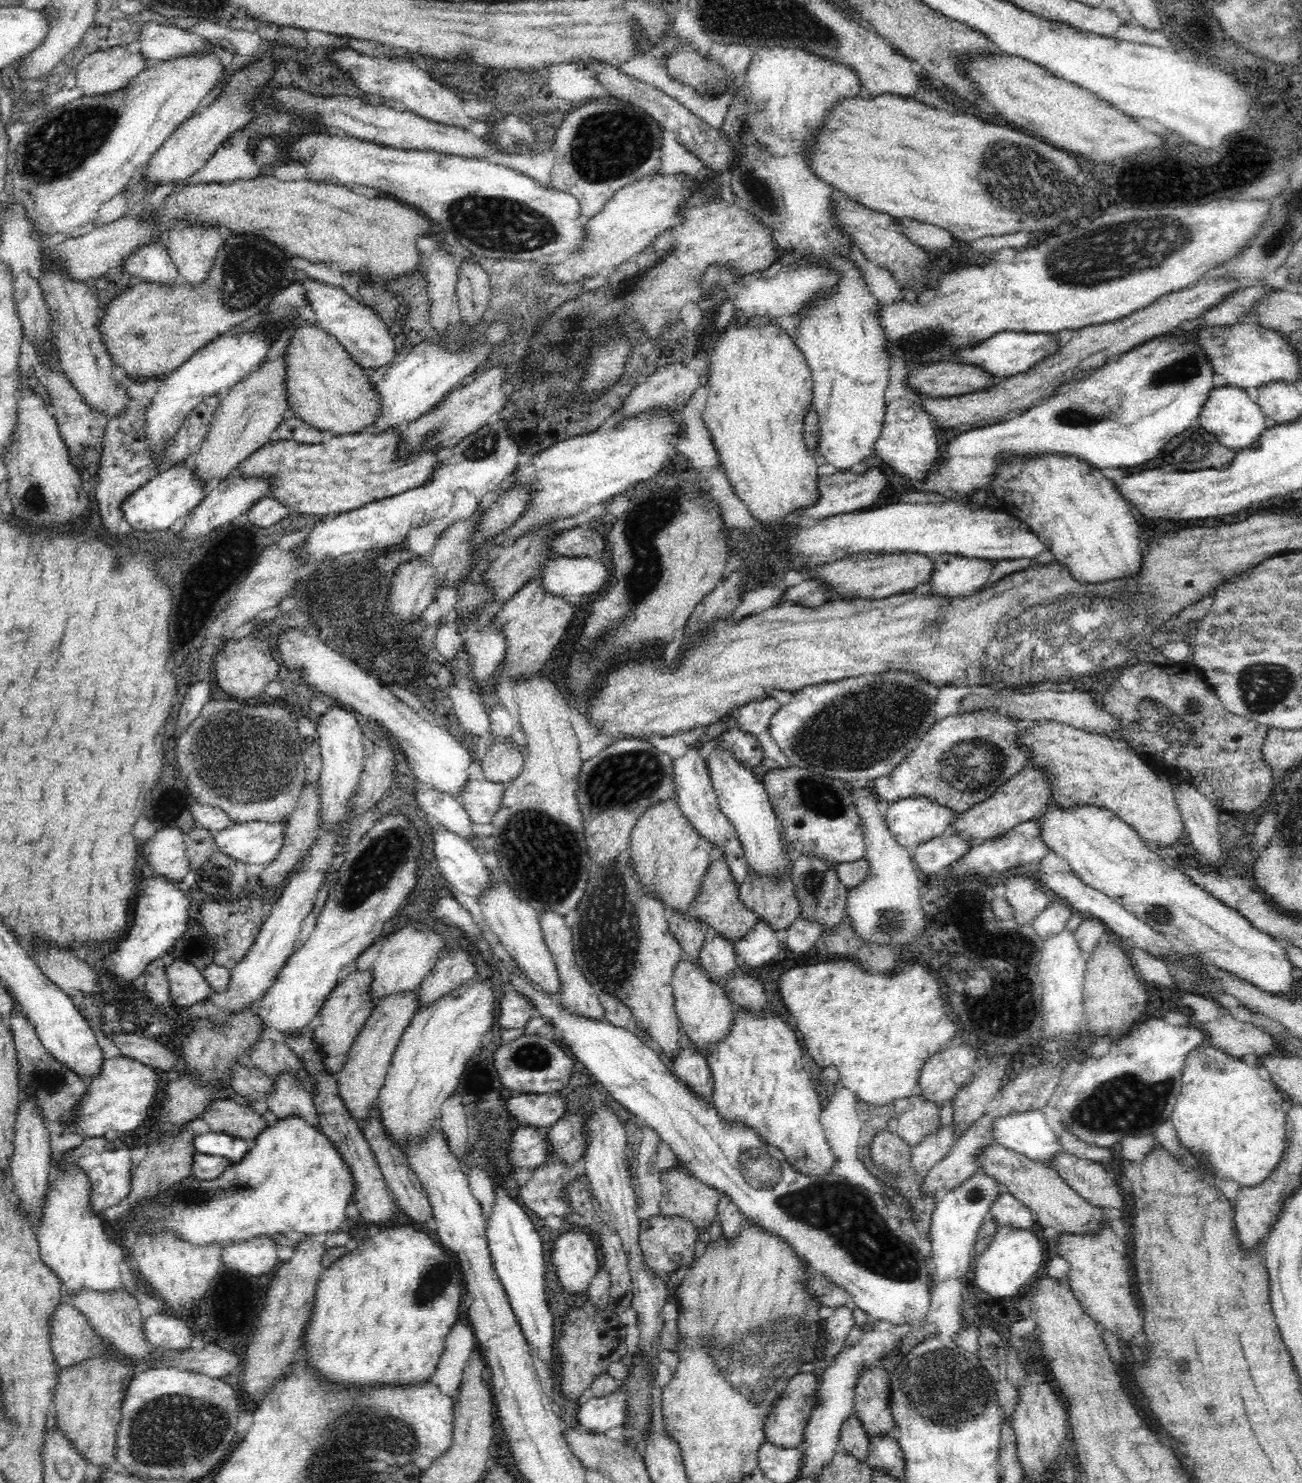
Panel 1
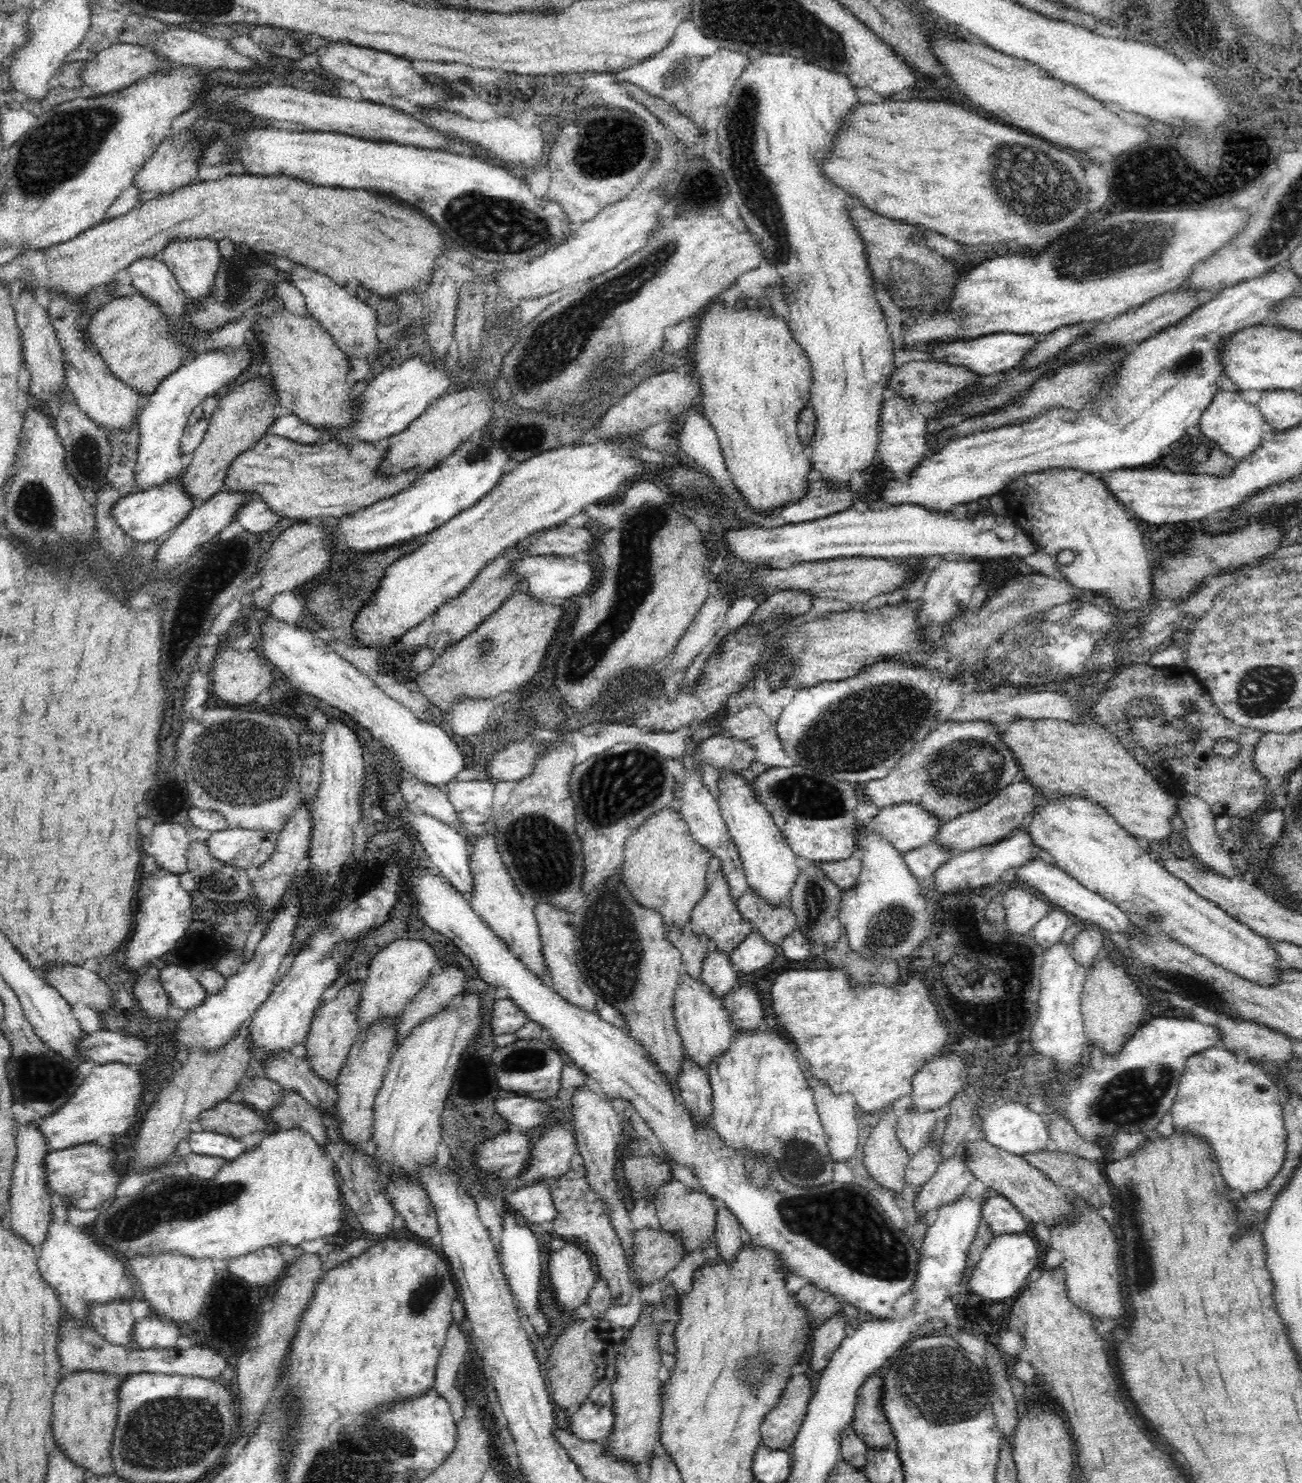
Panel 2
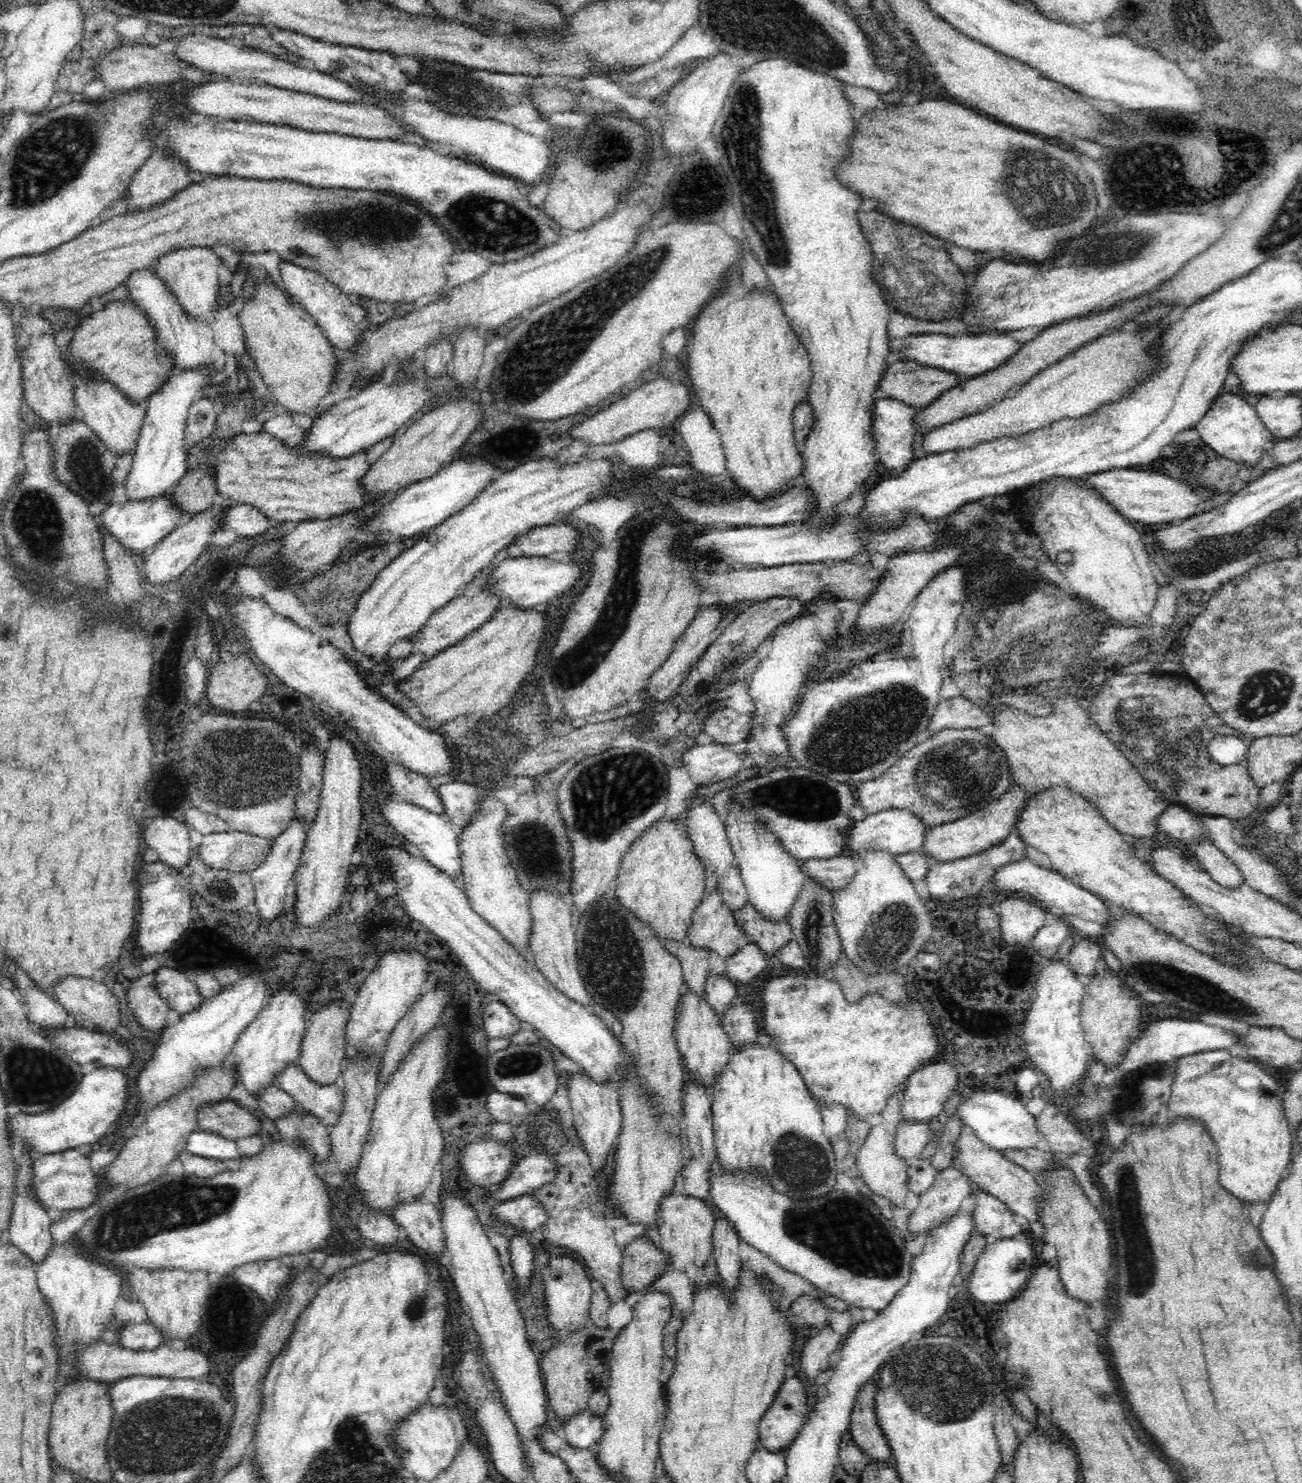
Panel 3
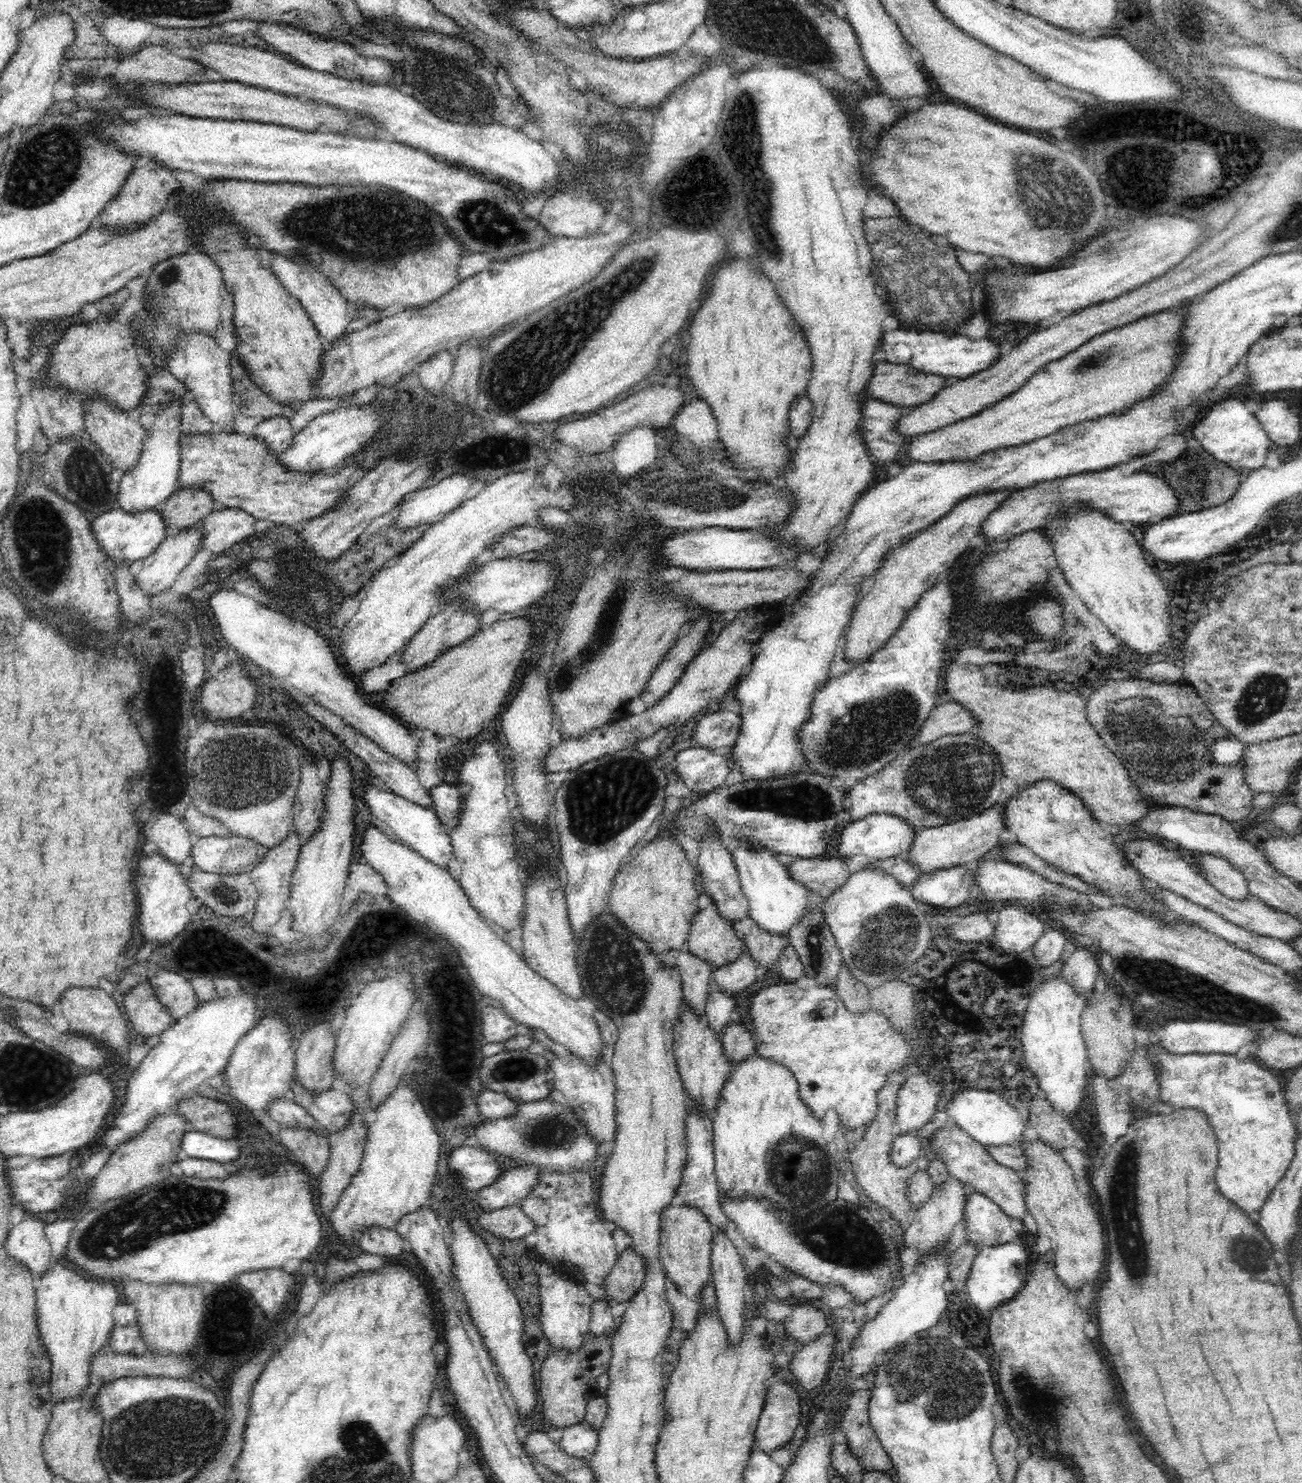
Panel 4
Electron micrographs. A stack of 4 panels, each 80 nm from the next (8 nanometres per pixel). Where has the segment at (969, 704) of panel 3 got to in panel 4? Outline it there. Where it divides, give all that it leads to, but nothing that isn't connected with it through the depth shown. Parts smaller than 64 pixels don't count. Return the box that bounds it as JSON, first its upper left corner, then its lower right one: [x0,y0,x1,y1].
[907,702,976,748]

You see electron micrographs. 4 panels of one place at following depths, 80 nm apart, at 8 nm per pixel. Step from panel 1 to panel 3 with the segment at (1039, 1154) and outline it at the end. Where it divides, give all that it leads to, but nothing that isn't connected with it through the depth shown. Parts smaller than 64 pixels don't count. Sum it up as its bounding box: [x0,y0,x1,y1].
[955,1092,1042,1150]

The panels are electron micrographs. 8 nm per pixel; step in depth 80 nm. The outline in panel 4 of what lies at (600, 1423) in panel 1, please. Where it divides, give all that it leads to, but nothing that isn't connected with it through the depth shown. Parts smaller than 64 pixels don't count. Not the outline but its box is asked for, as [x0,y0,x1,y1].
[557,1420,599,1458]

